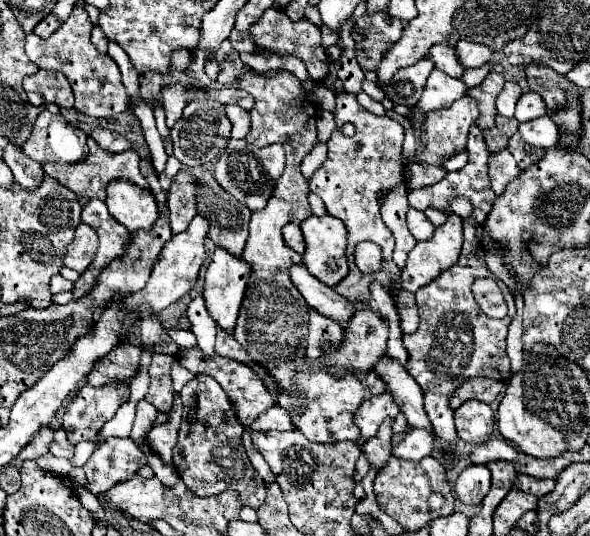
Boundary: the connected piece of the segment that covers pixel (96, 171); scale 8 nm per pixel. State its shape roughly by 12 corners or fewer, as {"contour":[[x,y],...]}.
{"contour":[[99,148],[77,164],[47,162],[43,172],[77,196],[105,200],[105,188],[125,178],[149,188],[135,150]]}

